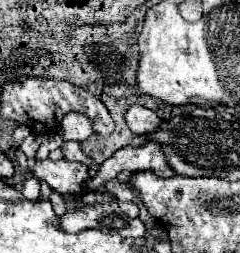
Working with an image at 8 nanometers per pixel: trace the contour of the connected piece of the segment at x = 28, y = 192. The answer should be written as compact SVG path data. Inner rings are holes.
M30 176L30 178L24 180L22 184L16 184L16 190L18 190L24 198L28 198L28 200L36 200L36 198L40 198L40 180L34 178L34 176Z

